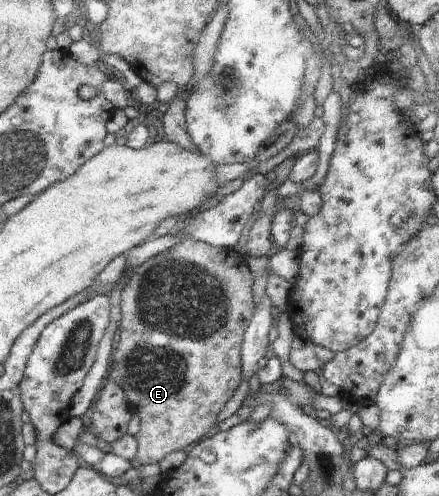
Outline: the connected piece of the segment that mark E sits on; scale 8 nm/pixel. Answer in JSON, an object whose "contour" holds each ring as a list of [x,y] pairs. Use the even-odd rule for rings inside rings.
{"contour":[[[188,239],[169,249],[167,253],[159,254],[149,261],[146,261],[135,271],[131,283],[125,289],[127,293],[121,295],[120,310],[121,320],[119,330],[114,344],[115,361],[109,365],[110,374],[107,379],[115,381],[119,387],[127,394],[134,411],[139,413],[141,419],[136,423],[136,434],[141,443],[140,452],[136,462],[149,465],[163,461],[164,457],[169,457],[176,451],[188,451],[190,448],[199,445],[215,433],[217,417],[223,411],[223,407],[233,399],[241,385],[241,365],[243,363],[243,343],[245,332],[249,327],[255,313],[255,301],[253,301],[253,273],[249,269],[244,254],[234,251],[229,247],[215,247],[207,242]]]}

